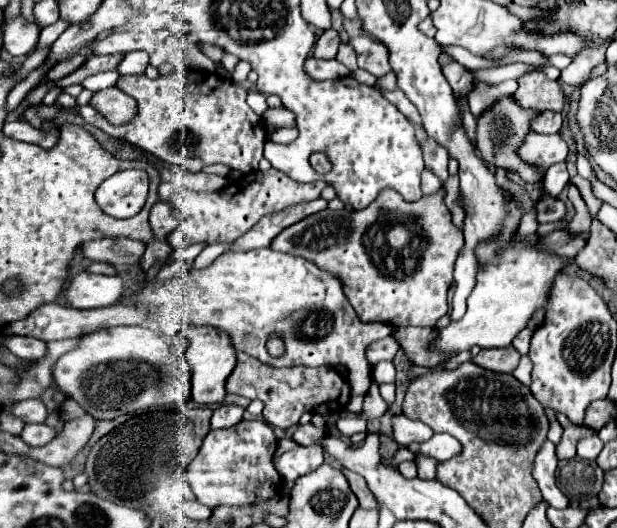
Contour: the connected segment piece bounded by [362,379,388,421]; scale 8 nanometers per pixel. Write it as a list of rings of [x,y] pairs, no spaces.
[[[372,379],[369,391],[364,397],[364,413],[362,413],[362,419],[372,421],[372,419],[378,419],[380,415],[384,415],[387,411],[388,404],[381,397],[377,382]]]

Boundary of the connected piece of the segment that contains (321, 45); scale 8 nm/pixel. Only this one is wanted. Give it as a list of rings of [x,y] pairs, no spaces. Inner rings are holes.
[[[332,29],[332,31],[326,31],[324,35],[318,37],[316,41],[316,47],[314,47],[314,57],[316,59],[334,59],[336,53],[338,53],[338,45],[340,45],[340,37],[338,33]]]

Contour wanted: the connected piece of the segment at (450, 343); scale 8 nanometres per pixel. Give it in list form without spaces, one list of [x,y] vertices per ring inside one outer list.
[[[510,201],[510,215],[504,221],[504,233],[500,239],[492,243],[482,243],[476,249],[476,257],[480,261],[478,267],[478,281],[468,297],[468,309],[466,315],[450,323],[448,327],[436,329],[436,337],[428,343],[428,349],[432,353],[444,353],[444,355],[454,355],[468,351],[472,347],[480,349],[492,349],[492,347],[508,347],[512,339],[526,327],[530,315],[546,305],[546,295],[552,285],[552,279],[556,273],[568,263],[566,257],[542,253],[542,251],[532,251],[532,247],[526,247],[526,241],[518,243],[512,249],[502,251],[500,257],[496,257],[496,249],[504,249],[516,235],[520,221],[520,211],[514,201]]]

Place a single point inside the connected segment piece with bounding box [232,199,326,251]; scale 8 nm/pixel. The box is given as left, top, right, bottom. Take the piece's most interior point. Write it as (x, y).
(260, 235)

